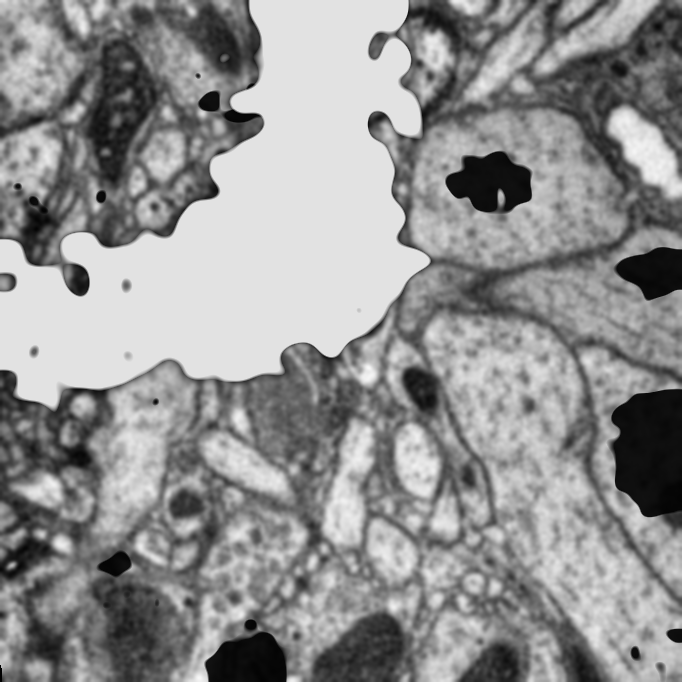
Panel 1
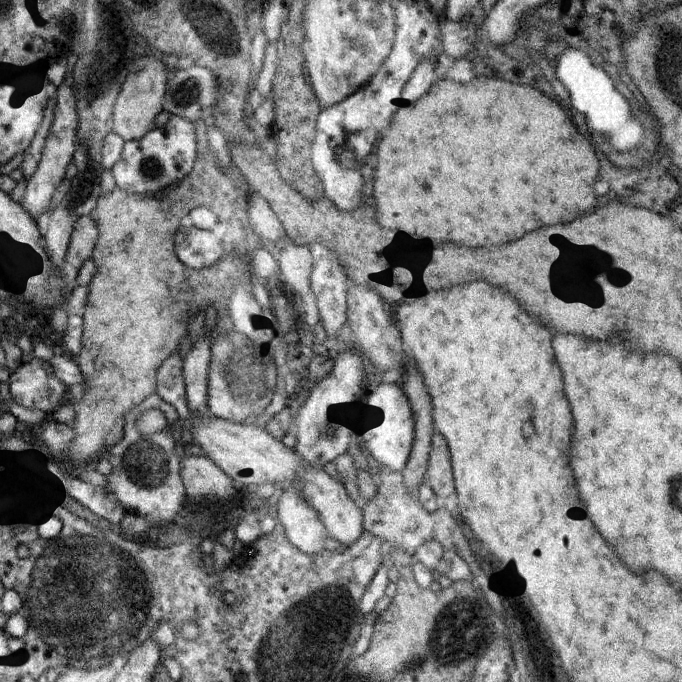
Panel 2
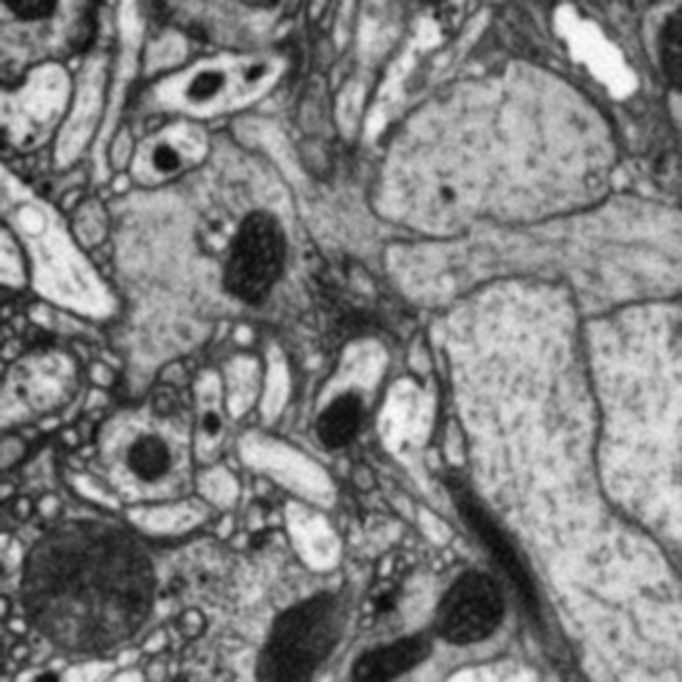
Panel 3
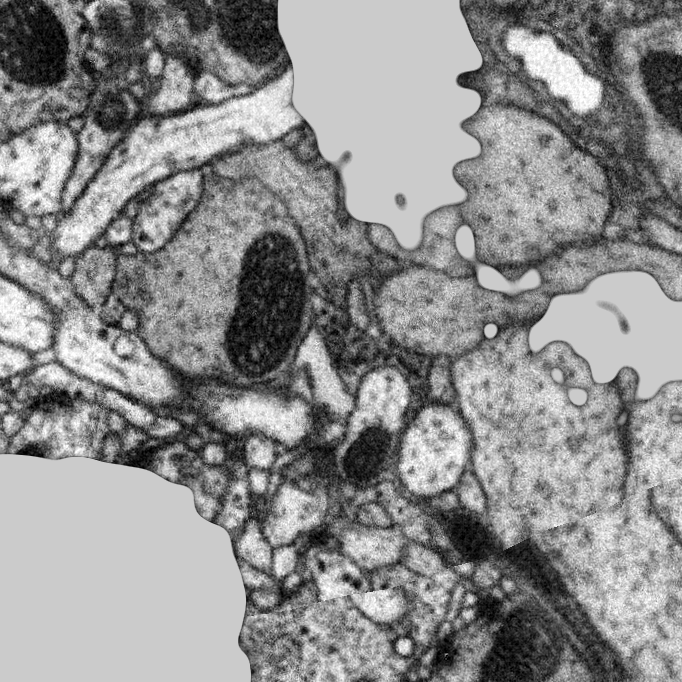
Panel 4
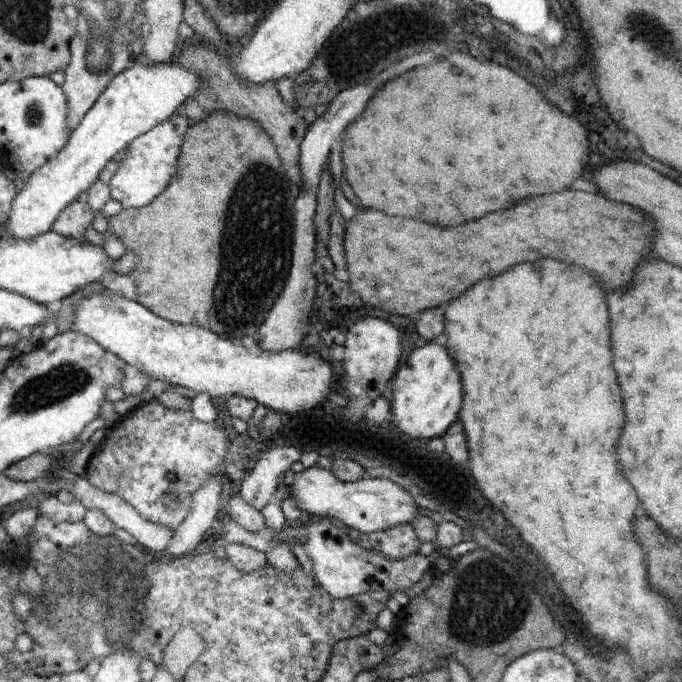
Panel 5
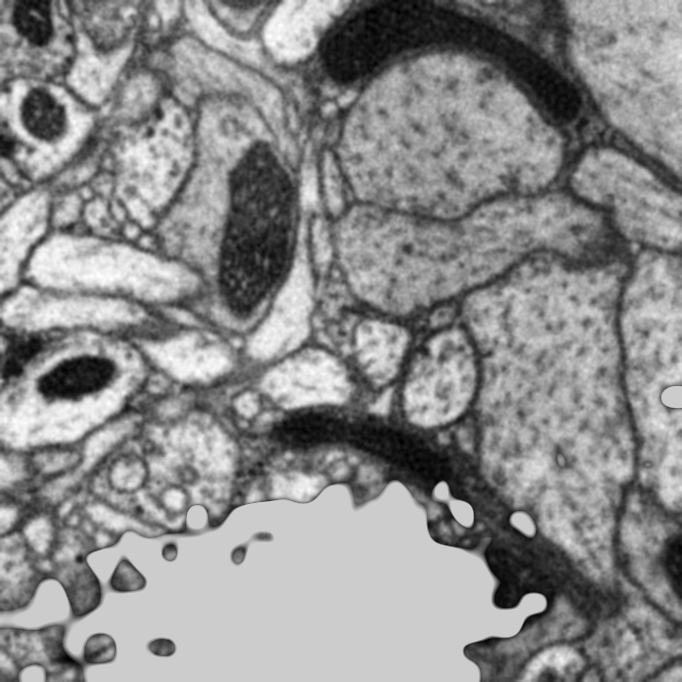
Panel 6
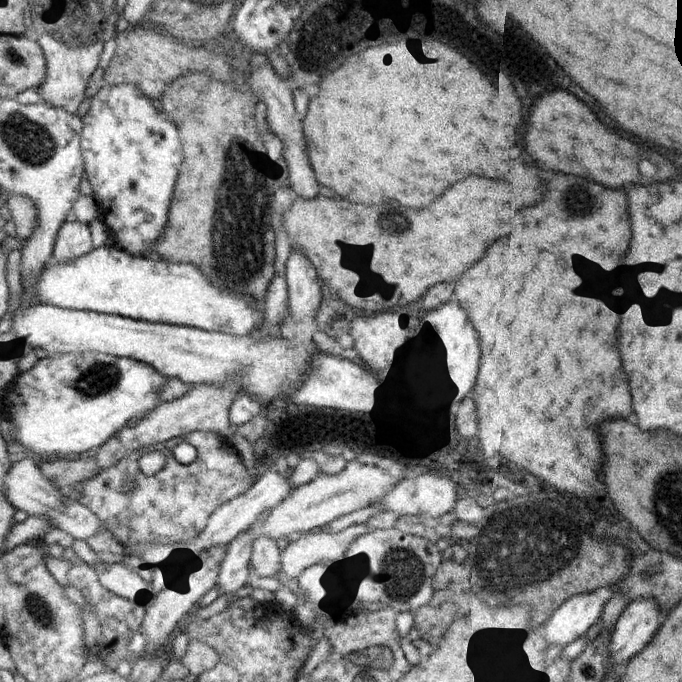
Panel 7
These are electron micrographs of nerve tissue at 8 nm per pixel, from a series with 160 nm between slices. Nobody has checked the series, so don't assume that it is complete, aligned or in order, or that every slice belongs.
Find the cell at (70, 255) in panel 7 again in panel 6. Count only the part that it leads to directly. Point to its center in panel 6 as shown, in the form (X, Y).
(97, 216)

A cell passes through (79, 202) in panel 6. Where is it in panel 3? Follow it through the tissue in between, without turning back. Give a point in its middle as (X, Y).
(89, 220)

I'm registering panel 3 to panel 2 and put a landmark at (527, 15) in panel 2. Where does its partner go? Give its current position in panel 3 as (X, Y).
(554, 4)

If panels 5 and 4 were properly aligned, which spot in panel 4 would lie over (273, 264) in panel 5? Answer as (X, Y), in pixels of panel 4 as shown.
(292, 309)

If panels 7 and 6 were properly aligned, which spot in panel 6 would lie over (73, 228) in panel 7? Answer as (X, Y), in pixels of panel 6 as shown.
(95, 212)

